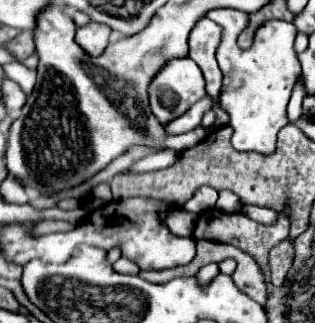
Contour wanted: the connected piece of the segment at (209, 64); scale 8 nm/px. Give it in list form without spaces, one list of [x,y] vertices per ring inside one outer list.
[[[207,17],[195,25],[189,35],[189,57],[201,67],[207,81],[207,93],[217,97],[221,93],[221,69],[215,61],[215,49],[221,41],[221,26]]]

